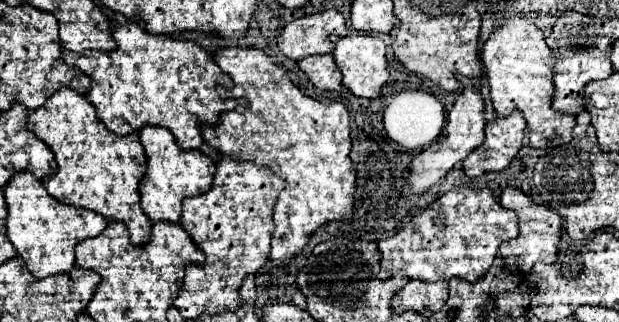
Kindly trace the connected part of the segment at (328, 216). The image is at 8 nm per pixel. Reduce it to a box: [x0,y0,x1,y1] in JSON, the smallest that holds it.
[204,48,356,268]

